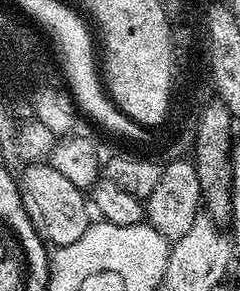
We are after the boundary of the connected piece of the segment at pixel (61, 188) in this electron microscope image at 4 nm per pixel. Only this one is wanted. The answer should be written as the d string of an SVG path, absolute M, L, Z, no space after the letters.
M29 164L24 169L19 174L21 199L39 237L53 248L75 244L75 240L79 240L79 236L87 232L91 221L91 206L83 190L71 184L70 180L50 164Z

